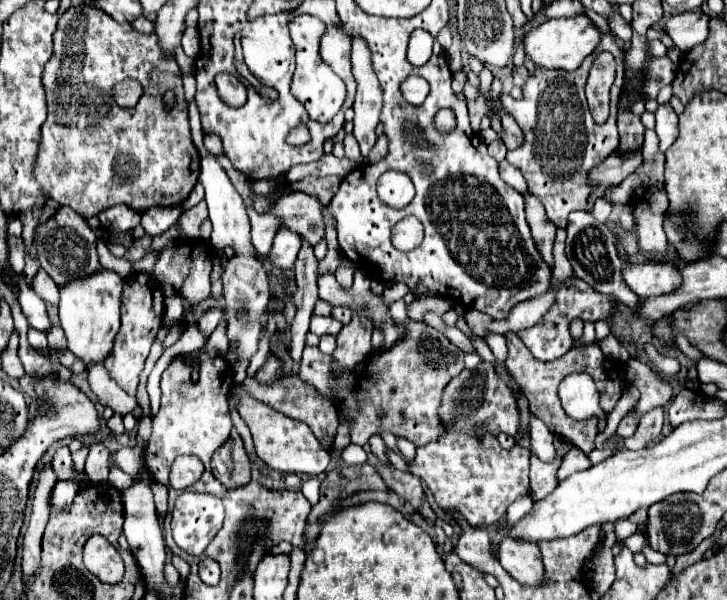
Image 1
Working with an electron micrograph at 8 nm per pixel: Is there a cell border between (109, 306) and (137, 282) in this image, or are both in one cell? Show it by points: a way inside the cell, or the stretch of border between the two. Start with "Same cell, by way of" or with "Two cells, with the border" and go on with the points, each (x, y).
Two cells, with the border (104, 363), (113, 353), (114, 339), (120, 330), (121, 294), (124, 280)

